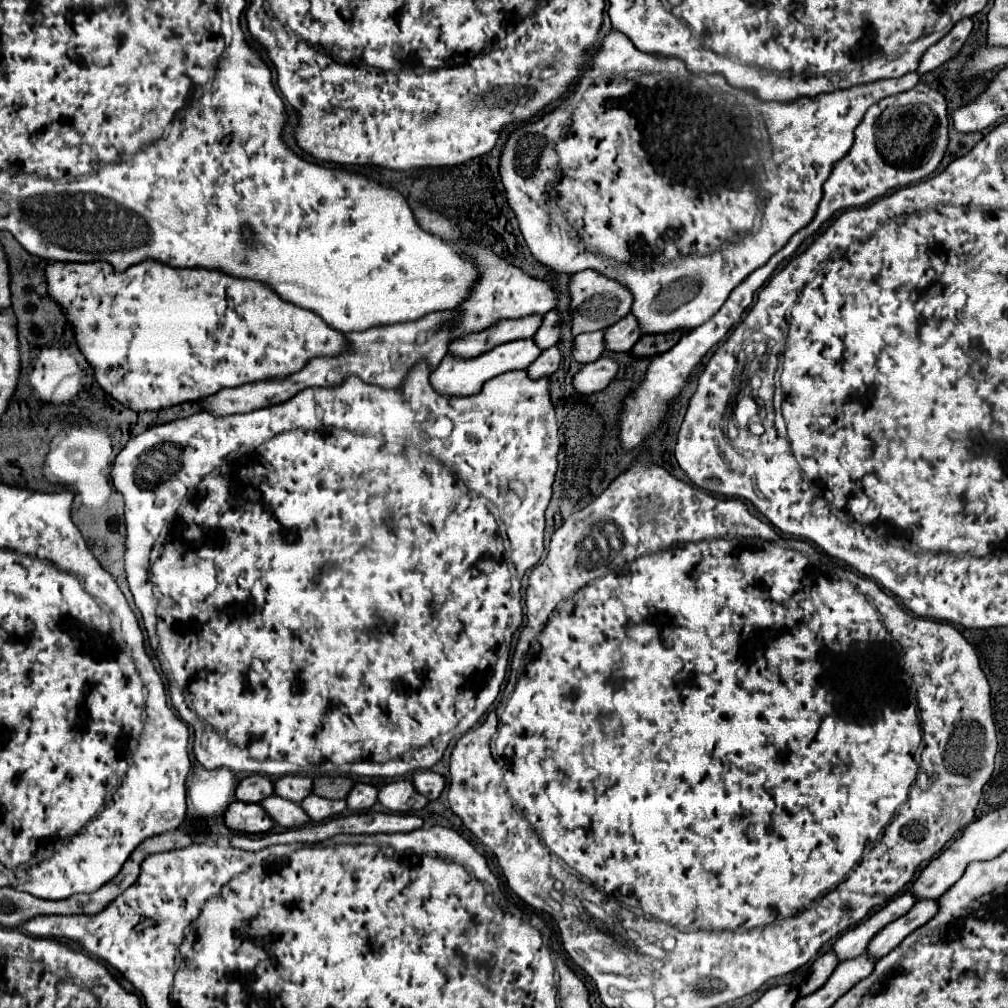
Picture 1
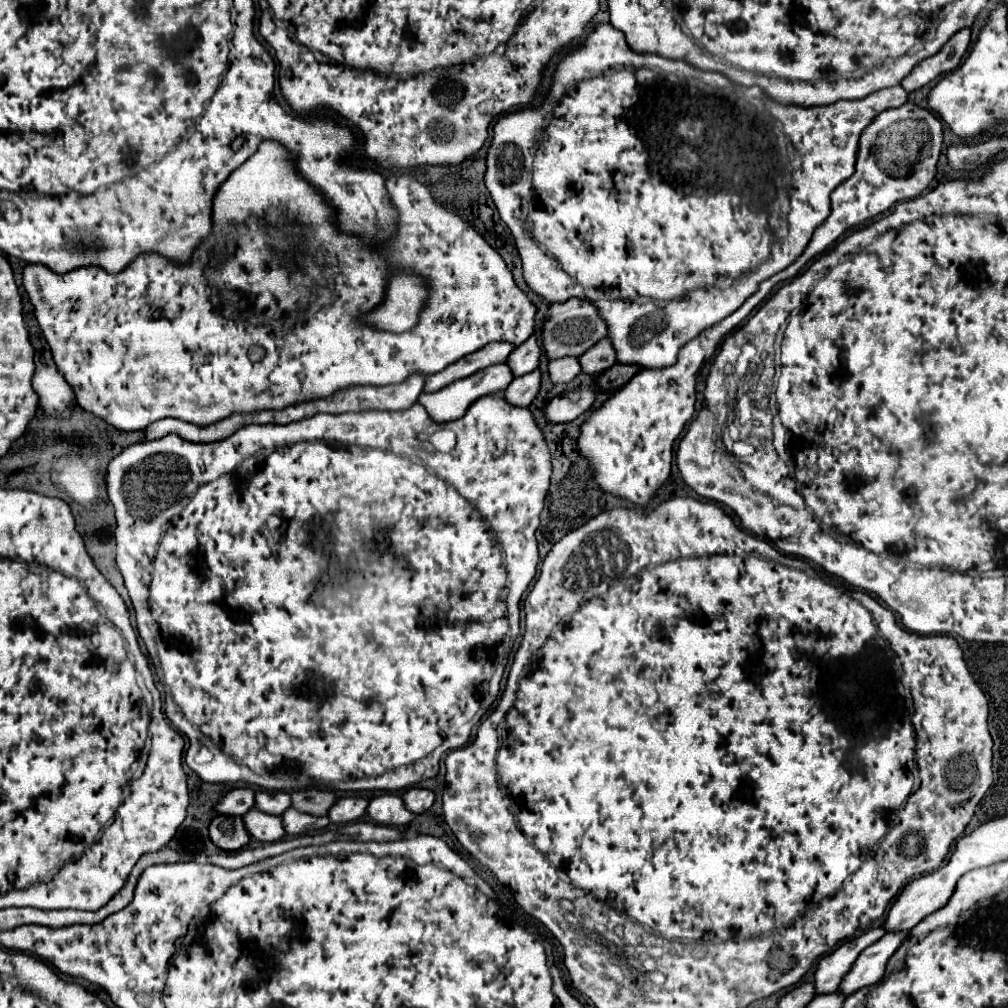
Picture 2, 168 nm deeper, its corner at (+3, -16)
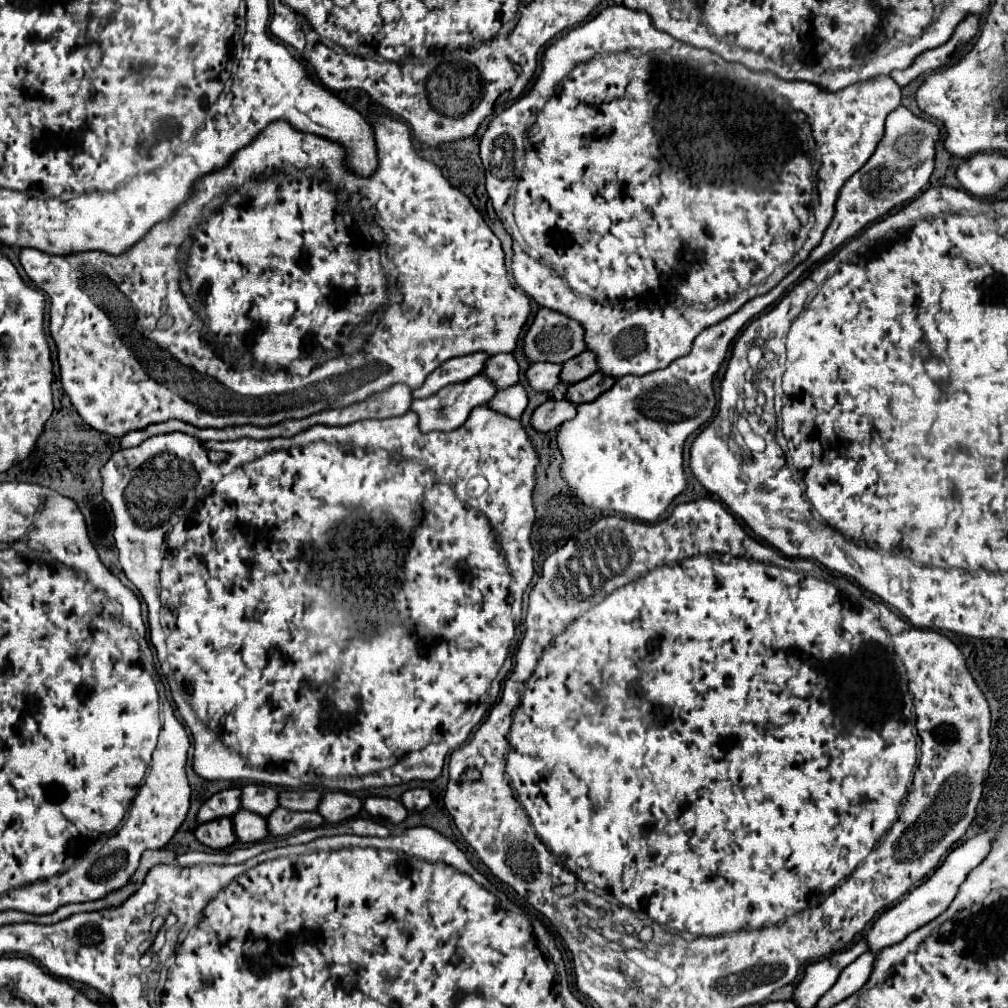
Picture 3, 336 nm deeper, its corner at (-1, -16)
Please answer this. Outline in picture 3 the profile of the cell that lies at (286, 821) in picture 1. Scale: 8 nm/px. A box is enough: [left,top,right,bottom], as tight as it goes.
[232,810,270,842]

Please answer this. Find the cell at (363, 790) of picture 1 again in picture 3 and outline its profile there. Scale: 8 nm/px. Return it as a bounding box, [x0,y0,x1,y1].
[318,792,362,824]

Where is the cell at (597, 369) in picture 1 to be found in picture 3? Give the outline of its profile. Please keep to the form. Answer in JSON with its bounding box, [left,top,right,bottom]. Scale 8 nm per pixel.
[532,400,576,432]

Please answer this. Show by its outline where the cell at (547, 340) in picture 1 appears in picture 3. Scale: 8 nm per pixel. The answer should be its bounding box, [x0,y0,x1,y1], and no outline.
[482,354,520,390]

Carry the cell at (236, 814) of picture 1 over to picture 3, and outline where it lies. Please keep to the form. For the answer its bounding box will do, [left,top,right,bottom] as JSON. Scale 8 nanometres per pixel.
[196,818,236,850]

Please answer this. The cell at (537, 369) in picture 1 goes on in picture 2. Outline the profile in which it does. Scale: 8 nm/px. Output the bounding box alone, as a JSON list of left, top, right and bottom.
[504,372,540,406]

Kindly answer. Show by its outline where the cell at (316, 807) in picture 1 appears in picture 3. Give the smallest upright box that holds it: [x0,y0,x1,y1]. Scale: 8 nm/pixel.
[268,806,324,836]

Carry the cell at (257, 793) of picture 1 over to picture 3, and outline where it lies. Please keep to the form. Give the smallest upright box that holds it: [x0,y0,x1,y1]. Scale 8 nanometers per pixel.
[198,788,242,822]

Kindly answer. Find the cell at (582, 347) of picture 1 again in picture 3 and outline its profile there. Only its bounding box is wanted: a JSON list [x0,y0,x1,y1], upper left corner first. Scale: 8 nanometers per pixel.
[526,362,562,392]

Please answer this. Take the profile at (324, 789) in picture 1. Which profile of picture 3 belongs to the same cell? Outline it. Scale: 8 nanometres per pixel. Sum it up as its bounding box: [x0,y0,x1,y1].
[280,790,322,812]

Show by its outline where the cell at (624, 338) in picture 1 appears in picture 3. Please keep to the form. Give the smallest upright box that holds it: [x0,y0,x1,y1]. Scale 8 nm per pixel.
[562,350,600,384]

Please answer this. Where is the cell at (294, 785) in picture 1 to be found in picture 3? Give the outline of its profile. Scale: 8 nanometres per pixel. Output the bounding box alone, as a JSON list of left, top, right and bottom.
[242,784,278,818]

